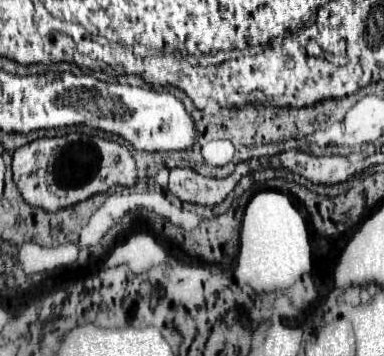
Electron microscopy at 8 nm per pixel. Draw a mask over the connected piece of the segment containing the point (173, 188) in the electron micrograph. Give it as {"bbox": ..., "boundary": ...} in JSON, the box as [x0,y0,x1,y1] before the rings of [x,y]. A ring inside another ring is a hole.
{"bbox":[168,168,238,206],"boundary":[[[174,168],[170,172],[168,190],[184,202],[214,206],[220,204],[234,190],[234,178],[238,178],[238,174],[230,174],[228,178],[218,180],[204,178],[190,168]]]}

